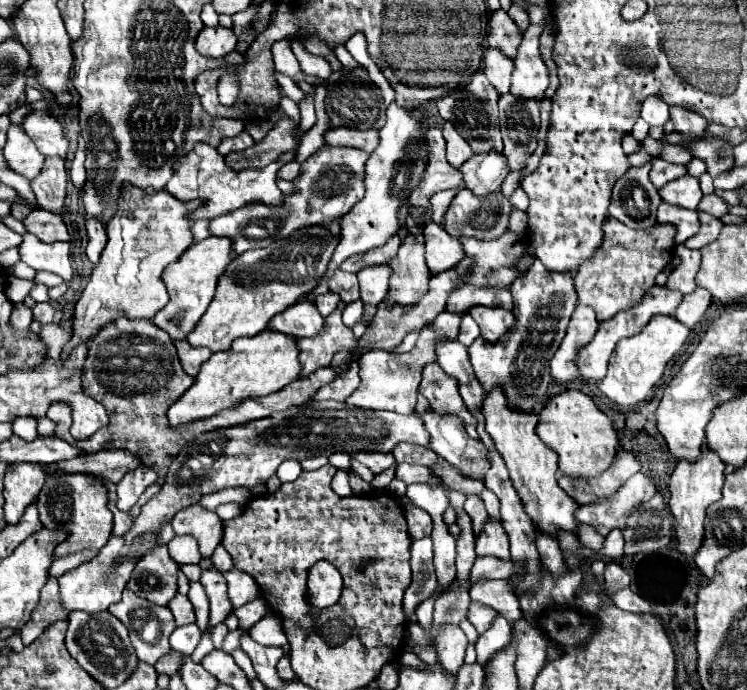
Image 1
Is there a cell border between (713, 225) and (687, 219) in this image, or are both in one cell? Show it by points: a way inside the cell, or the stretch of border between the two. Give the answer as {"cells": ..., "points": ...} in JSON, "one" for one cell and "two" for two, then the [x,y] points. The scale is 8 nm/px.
{"cells":"two","points":[[684,245],[684,242],[686,242],[686,240],[689,240],[692,236],[695,236],[699,232],[699,212]]}

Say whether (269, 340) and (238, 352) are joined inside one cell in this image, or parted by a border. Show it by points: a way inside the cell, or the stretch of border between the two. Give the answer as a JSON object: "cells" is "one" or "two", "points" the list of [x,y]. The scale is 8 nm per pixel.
{"cells":"one","points":[[251,346]]}

